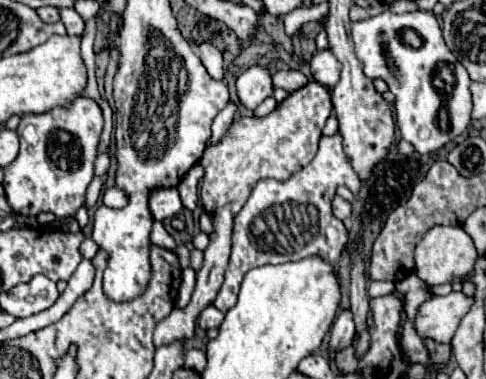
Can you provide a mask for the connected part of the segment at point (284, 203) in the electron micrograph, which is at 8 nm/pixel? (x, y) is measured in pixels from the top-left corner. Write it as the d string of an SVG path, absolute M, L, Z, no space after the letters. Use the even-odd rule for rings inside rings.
M340 132L322 136L314 160L300 172L292 174L288 180L258 180L250 192L250 198L234 216L230 266L226 270L218 298L214 300L214 306L222 312L228 312L236 304L242 278L250 268L280 262L298 262L308 256L320 256L330 264L336 264L348 242L348 230L340 220L334 218L330 210L338 186L346 186L354 194L358 194L362 186L362 180L356 176L348 156L344 156ZM328 230L334 230L336 238L330 238Z

